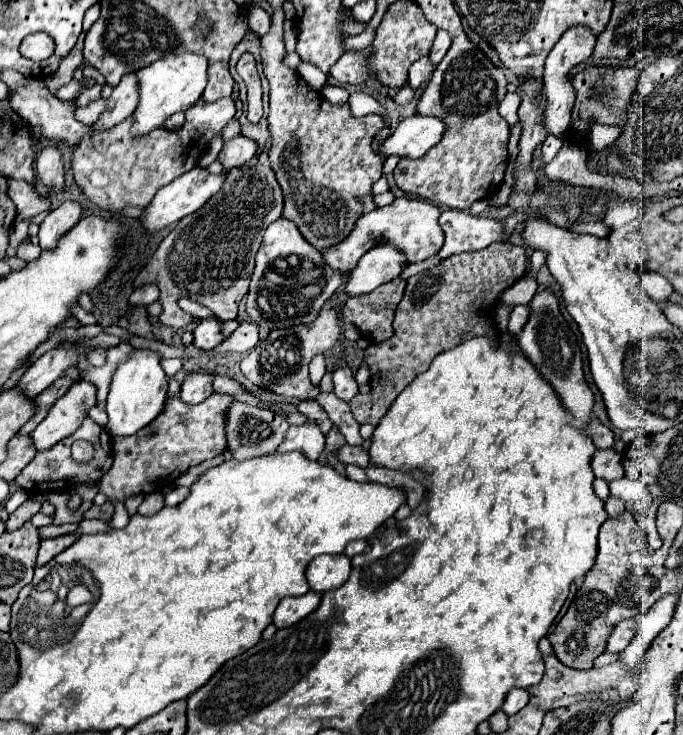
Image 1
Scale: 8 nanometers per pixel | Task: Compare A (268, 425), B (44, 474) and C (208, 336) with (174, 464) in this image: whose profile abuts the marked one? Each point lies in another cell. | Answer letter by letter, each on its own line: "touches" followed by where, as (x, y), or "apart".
A: touches (225, 424)
B: touches (112, 462)
C: apart

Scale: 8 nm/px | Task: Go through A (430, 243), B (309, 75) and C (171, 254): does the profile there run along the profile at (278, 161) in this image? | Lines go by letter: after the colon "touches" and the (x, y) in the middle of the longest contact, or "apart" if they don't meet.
A: touches (345, 237)
B: touches (305, 82)
C: touches (268, 128)

